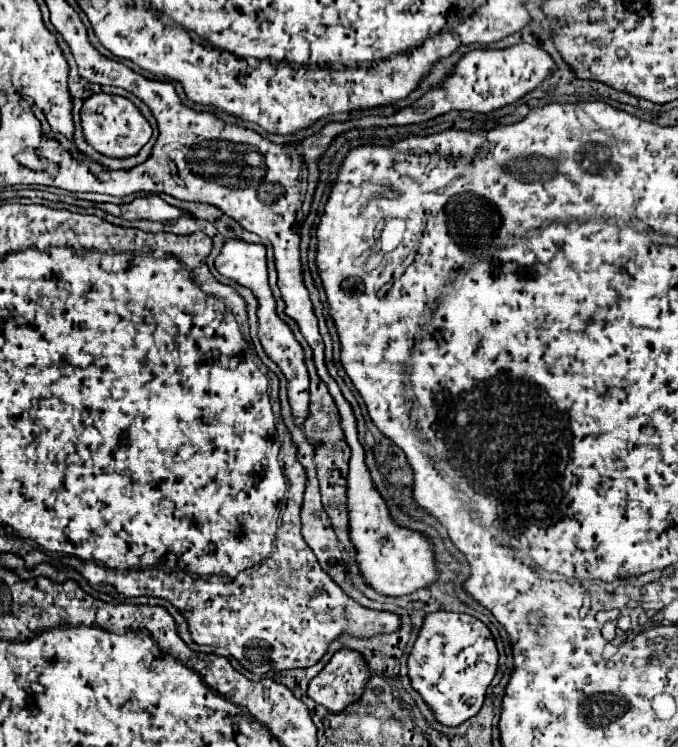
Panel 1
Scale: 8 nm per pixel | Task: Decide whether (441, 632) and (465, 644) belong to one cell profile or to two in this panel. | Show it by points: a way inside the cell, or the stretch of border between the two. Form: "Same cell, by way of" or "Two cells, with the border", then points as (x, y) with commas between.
Same cell, by way of (454, 637)

